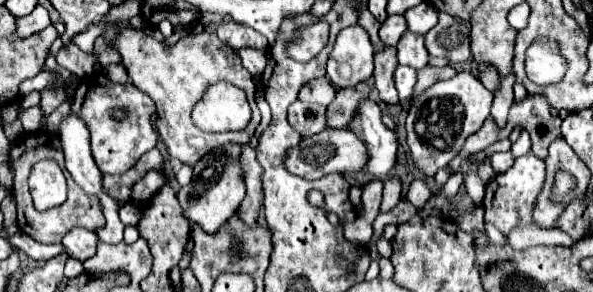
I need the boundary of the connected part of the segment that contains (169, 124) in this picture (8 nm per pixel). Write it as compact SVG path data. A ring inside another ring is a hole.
M124 24L116 38L110 42L110 46L120 54L120 64L126 68L126 74L130 82L146 92L158 108L158 118L156 126L158 132L168 146L168 154L172 158L178 158L184 164L194 166L206 152L210 152L216 146L222 146L226 142L238 142L238 144L248 144L256 126L260 124L260 110L256 106L256 86L248 70L244 70L238 52L228 48L218 40L216 34L202 32L202 34L188 34L180 38L176 44L166 46L164 42L158 42L156 38L144 34L142 28L132 28L130 24ZM214 82L232 82L238 84L238 88L248 88L248 102L252 106L252 120L250 124L240 130L240 132L206 133L198 130L190 118L194 104L198 98L204 94L208 84ZM250 128L250 130L248 130Z

